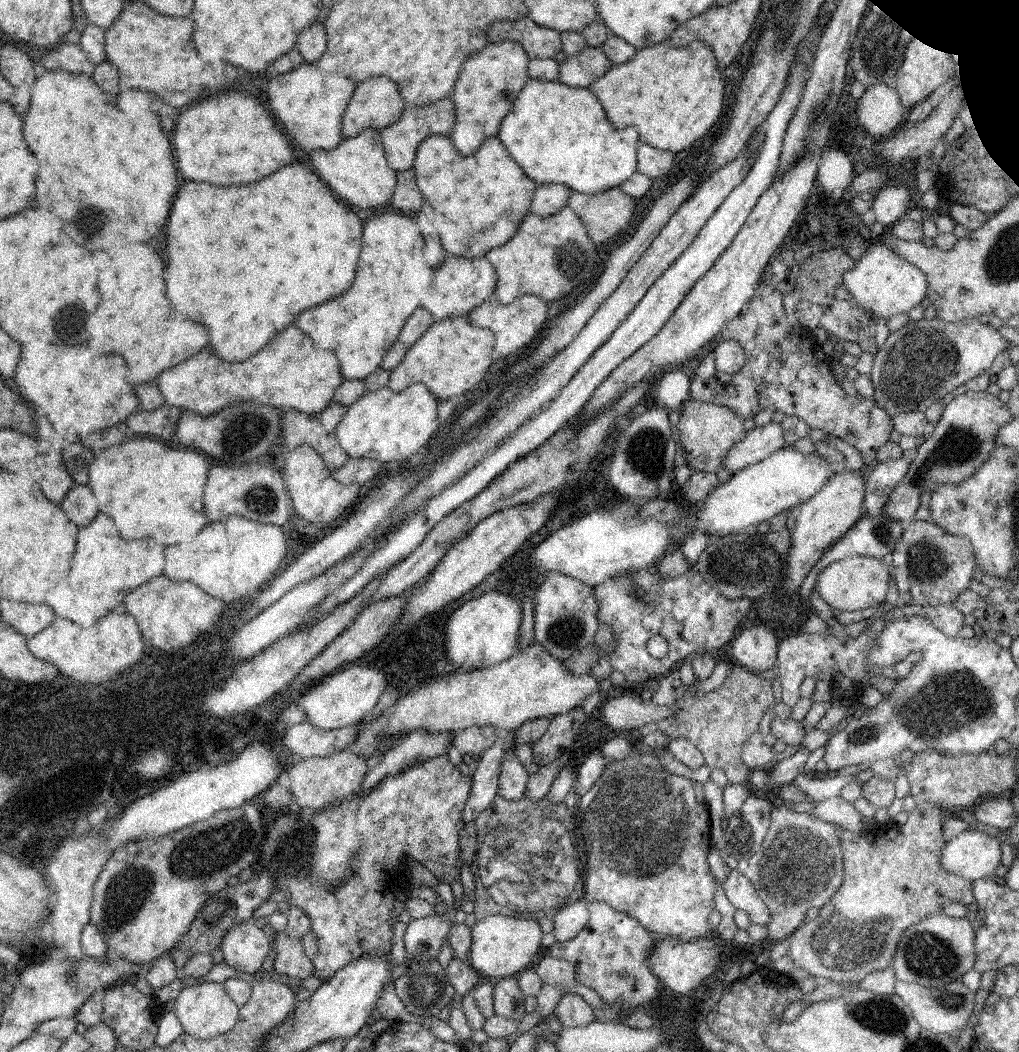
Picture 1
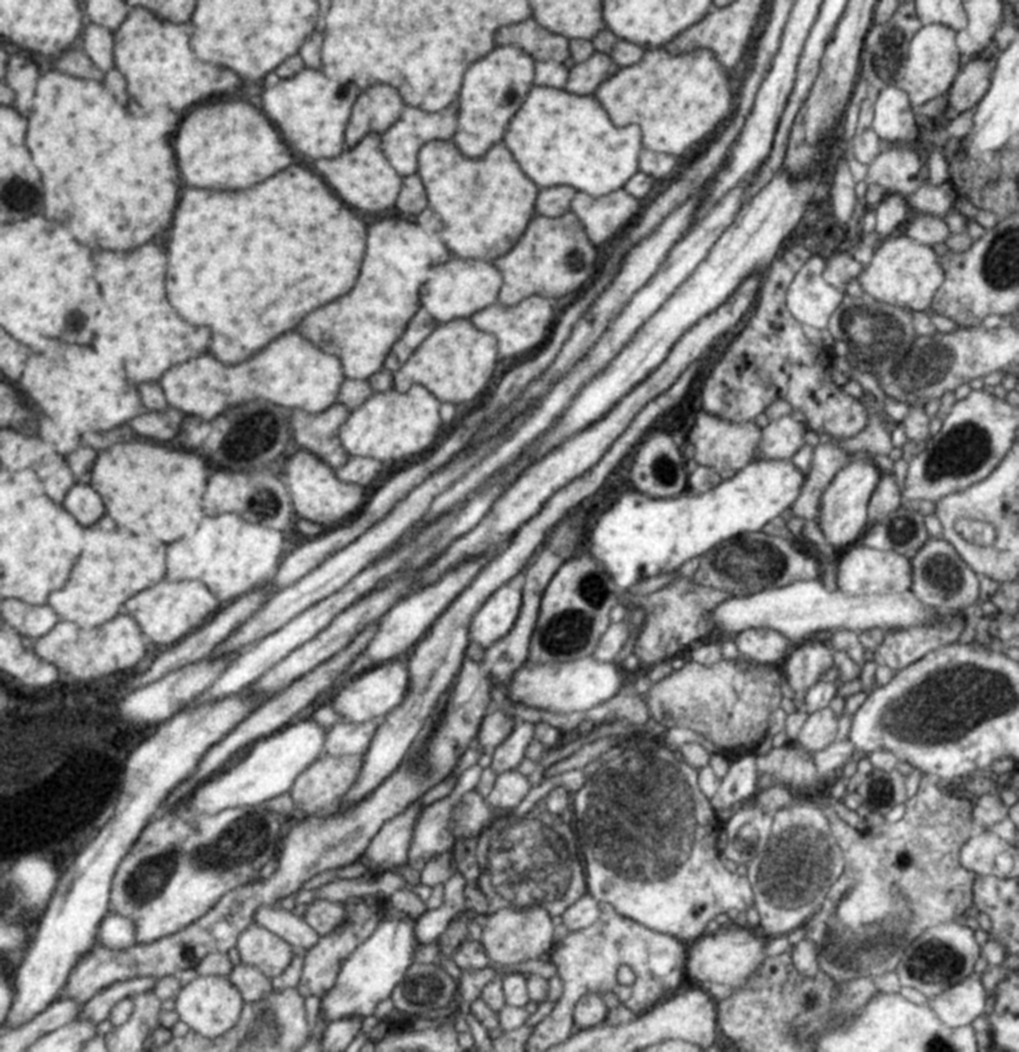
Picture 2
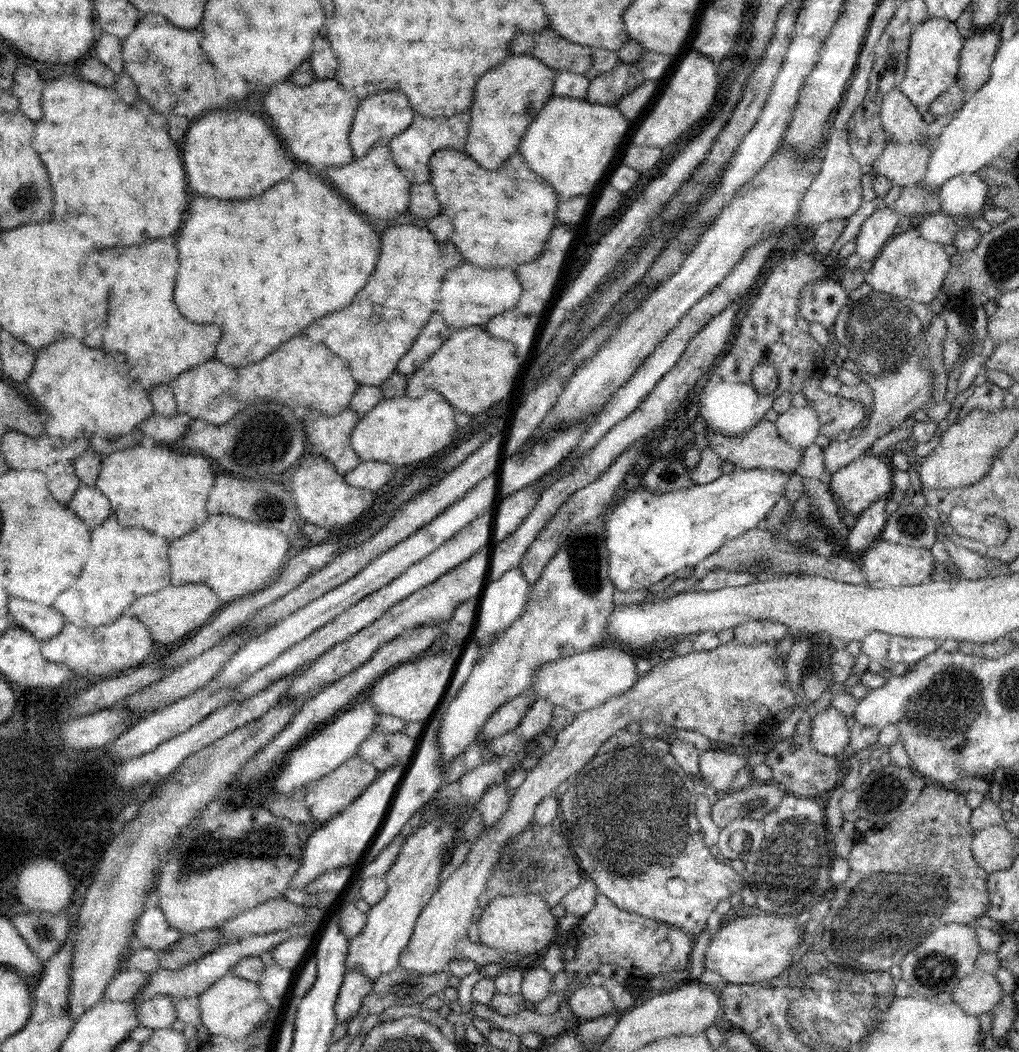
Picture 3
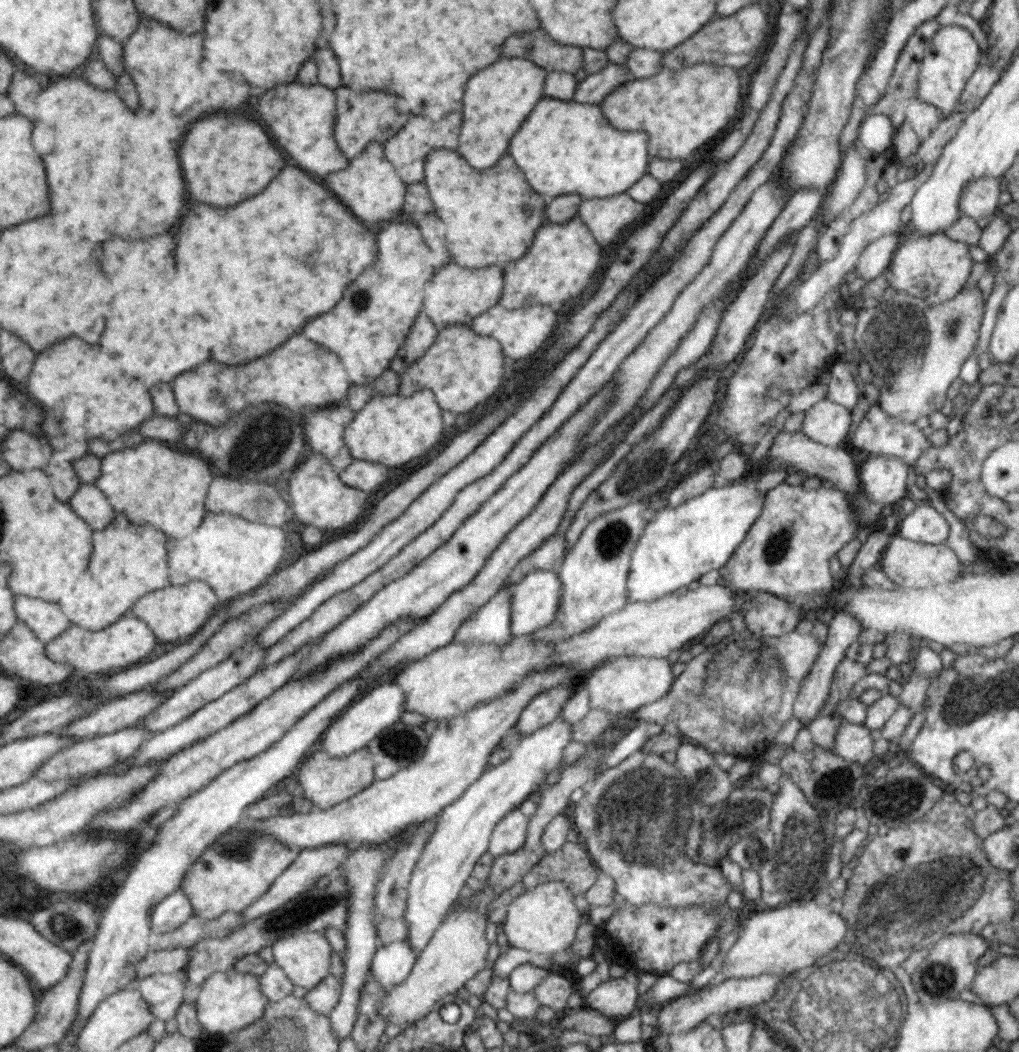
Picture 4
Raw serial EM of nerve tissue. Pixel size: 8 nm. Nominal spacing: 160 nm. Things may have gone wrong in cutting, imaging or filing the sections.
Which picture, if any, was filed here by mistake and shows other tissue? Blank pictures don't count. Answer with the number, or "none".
none

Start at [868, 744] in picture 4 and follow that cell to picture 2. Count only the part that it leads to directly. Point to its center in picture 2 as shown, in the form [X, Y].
[820, 730]

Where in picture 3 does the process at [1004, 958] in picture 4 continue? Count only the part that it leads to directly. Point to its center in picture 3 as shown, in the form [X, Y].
[977, 994]

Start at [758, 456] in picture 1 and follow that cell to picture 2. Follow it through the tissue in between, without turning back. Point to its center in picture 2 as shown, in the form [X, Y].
[782, 439]

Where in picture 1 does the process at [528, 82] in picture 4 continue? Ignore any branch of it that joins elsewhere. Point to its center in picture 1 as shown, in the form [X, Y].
[492, 79]

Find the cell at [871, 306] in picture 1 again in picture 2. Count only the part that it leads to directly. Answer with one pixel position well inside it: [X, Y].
[906, 274]

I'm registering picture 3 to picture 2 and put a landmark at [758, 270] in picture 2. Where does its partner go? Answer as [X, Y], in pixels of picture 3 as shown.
[748, 266]

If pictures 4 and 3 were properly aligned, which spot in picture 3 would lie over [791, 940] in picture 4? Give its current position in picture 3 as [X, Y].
[786, 938]

